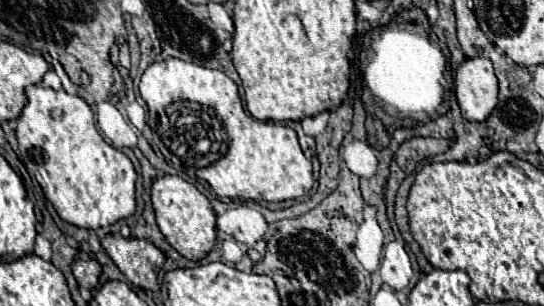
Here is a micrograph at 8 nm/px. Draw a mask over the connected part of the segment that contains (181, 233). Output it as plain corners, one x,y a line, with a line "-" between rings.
164,175
156,179
152,185
152,207
162,235
182,257
200,261
212,251
216,241
216,213
206,195
202,195
192,183
178,175

